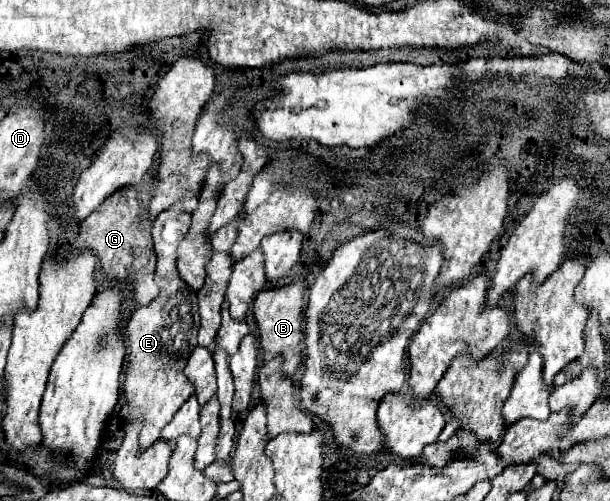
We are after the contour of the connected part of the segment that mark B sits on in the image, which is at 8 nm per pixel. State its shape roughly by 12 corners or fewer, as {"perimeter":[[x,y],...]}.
{"perimeter":[[304,282],[254,300],[260,346],[298,372],[304,356]]}

